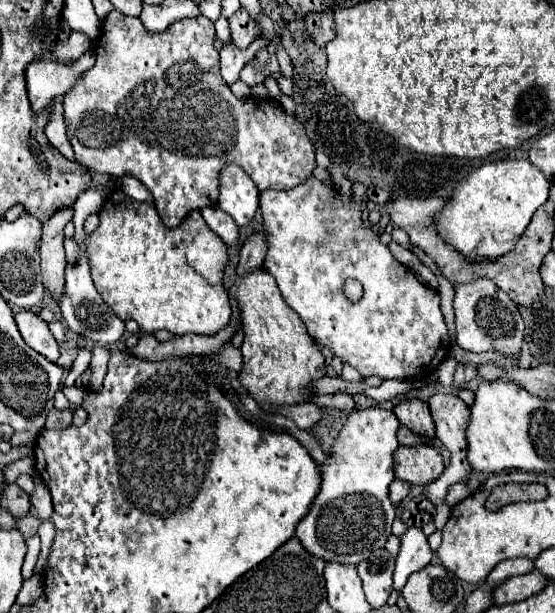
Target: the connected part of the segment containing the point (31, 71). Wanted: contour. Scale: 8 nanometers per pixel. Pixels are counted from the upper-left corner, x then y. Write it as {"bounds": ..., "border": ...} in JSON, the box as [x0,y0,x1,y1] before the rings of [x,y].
{"bounds":[25,48,95,112],"border":[[[89,48],[77,62],[65,64],[55,60],[35,60],[25,70],[27,96],[33,112],[43,112],[57,96],[73,88],[73,82],[95,64],[95,52]]]}

